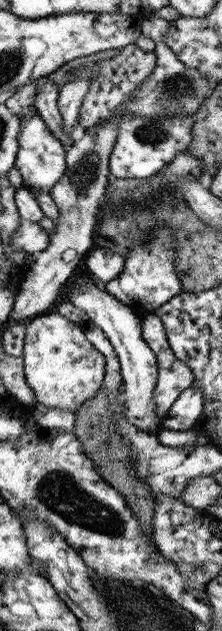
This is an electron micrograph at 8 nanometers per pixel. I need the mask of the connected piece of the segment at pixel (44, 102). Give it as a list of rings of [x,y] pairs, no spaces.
[[[49,76],[41,77],[35,84],[37,88],[34,103],[36,112],[45,121],[49,132],[61,142],[64,148],[70,148],[74,141],[63,128],[63,119],[56,103],[60,93],[59,86],[50,81]]]

